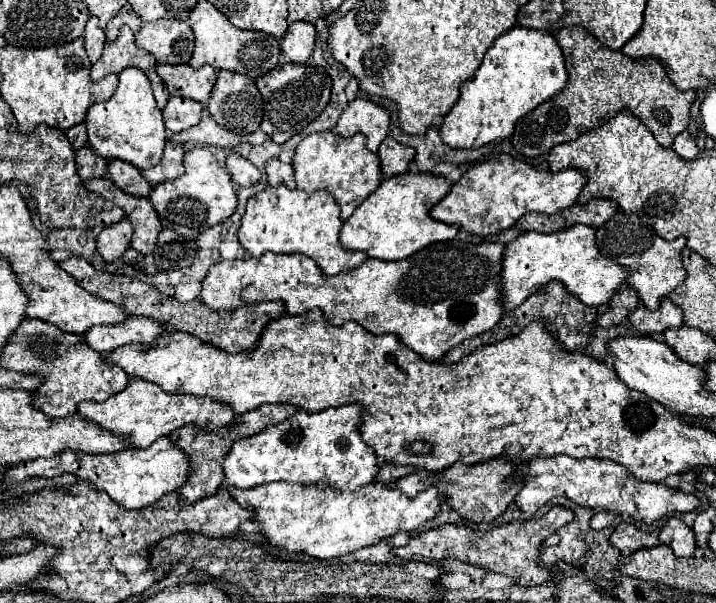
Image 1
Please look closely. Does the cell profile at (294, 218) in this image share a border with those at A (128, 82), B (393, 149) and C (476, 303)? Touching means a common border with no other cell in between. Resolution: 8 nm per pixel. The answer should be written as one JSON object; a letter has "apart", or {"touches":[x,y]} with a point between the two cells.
{"A":"apart","B":"apart","C":{"touches":[310,260]}}

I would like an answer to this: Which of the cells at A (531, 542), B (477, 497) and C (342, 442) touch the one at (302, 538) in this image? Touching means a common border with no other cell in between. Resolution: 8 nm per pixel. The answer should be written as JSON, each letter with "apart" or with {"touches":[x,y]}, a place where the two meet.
{"A":{"touches":[418,529]},"B":{"touches":[438,494]},"C":{"touches":[300,484]}}

